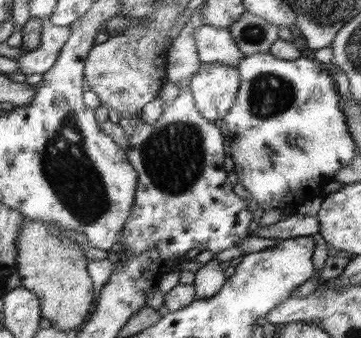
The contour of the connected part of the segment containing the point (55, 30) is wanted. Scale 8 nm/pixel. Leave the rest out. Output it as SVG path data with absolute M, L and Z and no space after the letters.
M42 18L42 31L39 46L32 51L25 52L18 62L16 72L24 75L33 73L46 73L54 67L60 50L64 47L66 40L71 34L70 26L54 25L49 18Z

